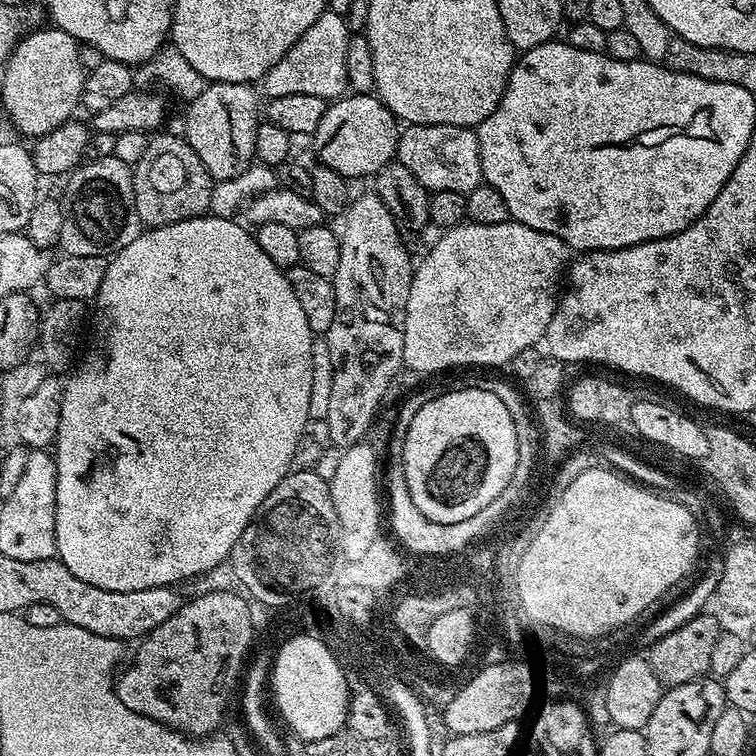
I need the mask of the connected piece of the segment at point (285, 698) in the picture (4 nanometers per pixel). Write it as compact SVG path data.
M314 638L288 639L284 652L274 657L271 665L270 692L276 695L276 708L280 716L293 728L295 735L304 741L326 738L345 725L349 713L348 683L334 654L322 654L320 644Z

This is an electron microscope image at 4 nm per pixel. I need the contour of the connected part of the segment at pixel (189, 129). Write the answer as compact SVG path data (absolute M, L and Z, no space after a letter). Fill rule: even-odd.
M208 82L196 98L187 101L185 108L188 109L183 109L183 137L194 154L198 154L213 181L236 179L254 164L254 134L258 123L254 89L252 84Z

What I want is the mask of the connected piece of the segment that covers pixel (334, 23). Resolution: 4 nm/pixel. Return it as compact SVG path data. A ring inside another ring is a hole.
M324 11L318 22L314 22L314 26L310 26L310 30L306 30L306 34L302 34L302 38L298 38L298 42L294 42L294 46L290 46L290 50L286 50L286 54L278 58L278 62L274 62L271 70L264 75L262 87L265 97L314 94L314 98L329 102L341 99L349 91L346 78L348 40L344 36L345 24L345 17Z

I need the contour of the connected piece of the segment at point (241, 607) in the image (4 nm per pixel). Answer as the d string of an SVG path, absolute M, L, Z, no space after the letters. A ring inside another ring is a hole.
M239 591L204 592L193 600L189 599L180 607L178 614L174 614L174 618L166 618L162 626L139 641L137 648L140 649L132 665L124 673L121 671L115 681L117 698L130 710L159 724L167 724L189 737L203 738L215 733L228 704L228 691L235 686L236 679L237 684L241 679L246 664L244 655L252 644L252 624L254 617L249 601L241 597Z

